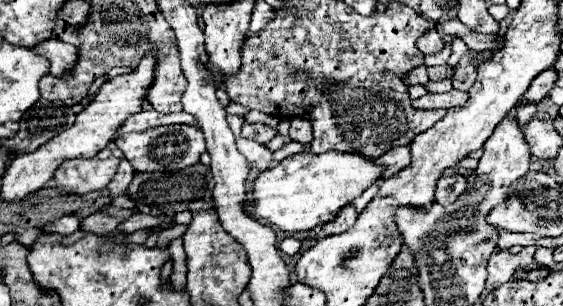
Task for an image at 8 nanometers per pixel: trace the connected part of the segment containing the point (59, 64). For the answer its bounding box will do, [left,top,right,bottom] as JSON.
[32,40,78,78]

